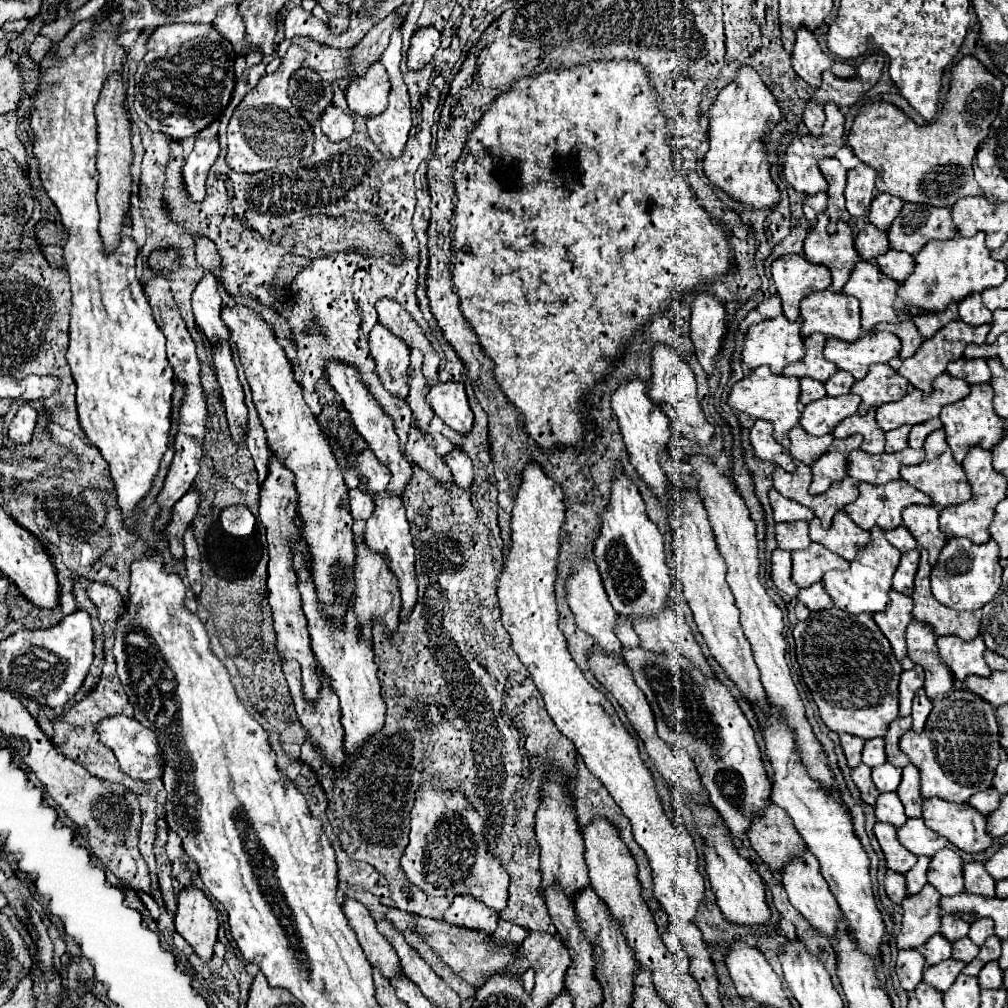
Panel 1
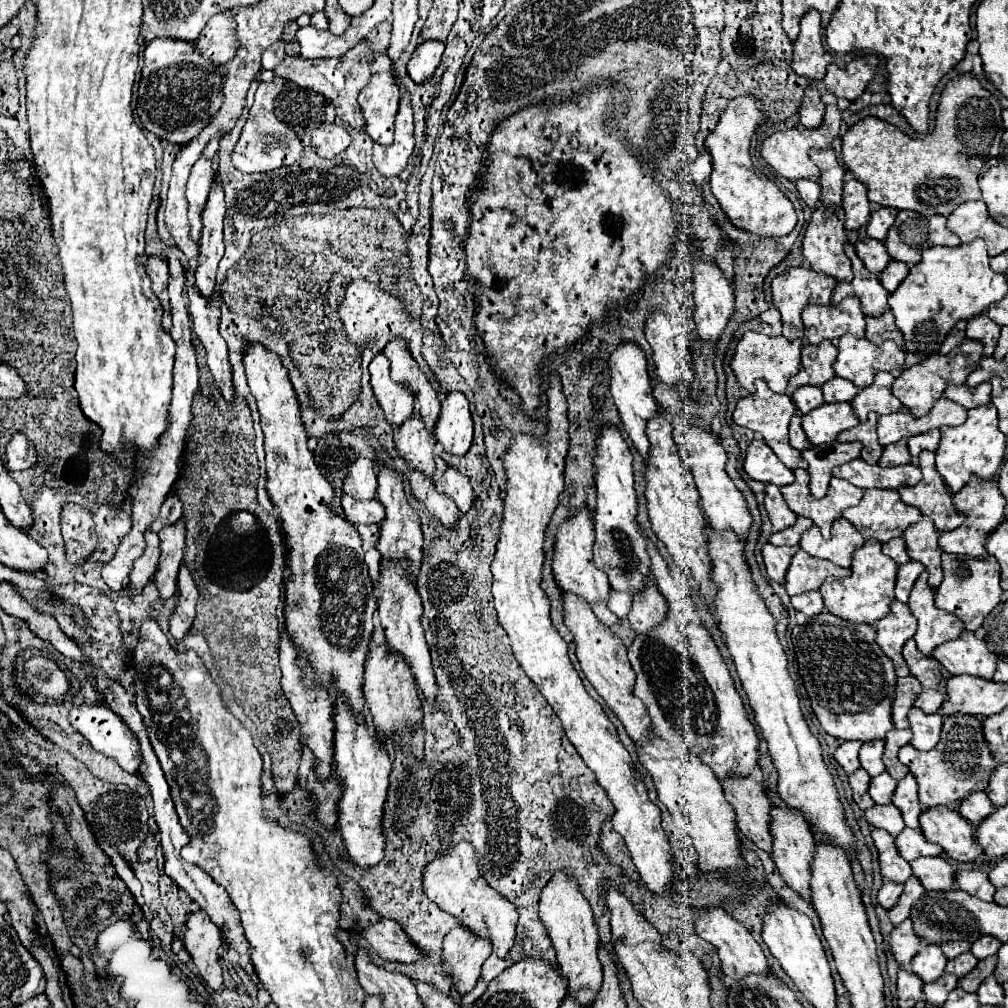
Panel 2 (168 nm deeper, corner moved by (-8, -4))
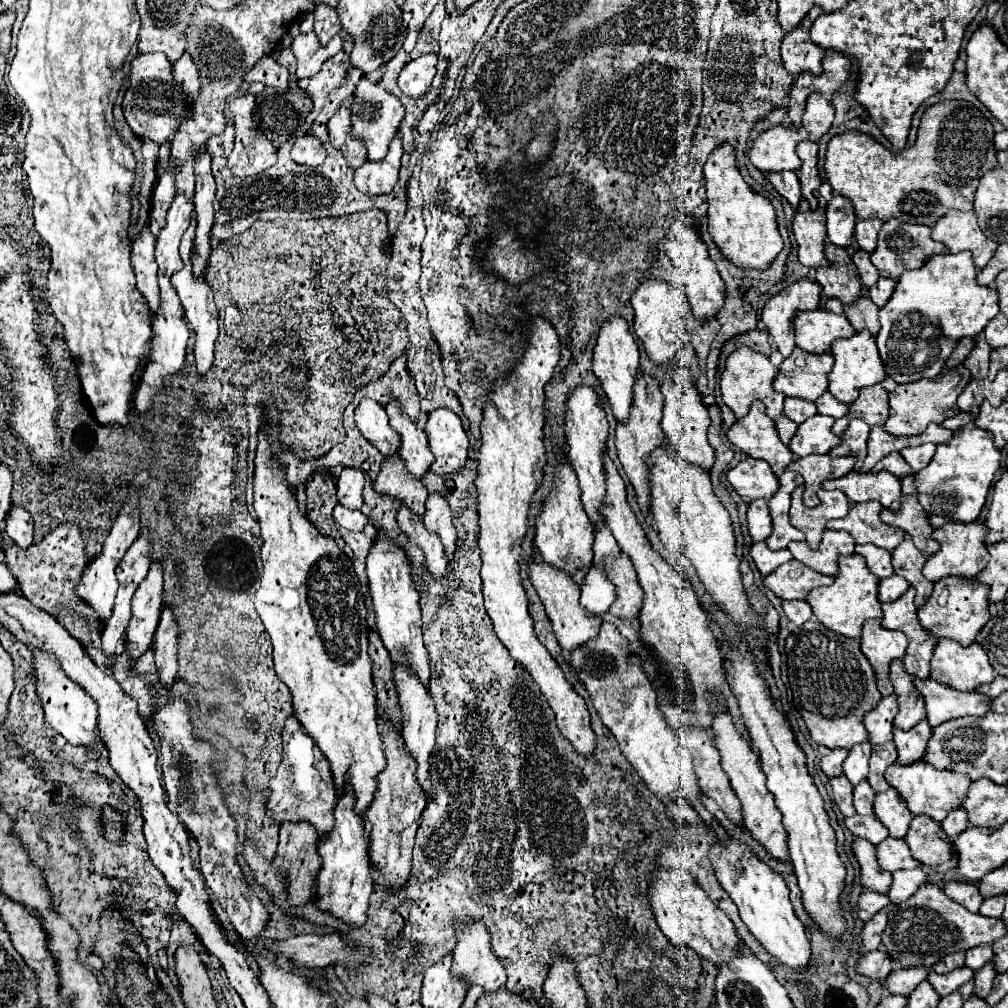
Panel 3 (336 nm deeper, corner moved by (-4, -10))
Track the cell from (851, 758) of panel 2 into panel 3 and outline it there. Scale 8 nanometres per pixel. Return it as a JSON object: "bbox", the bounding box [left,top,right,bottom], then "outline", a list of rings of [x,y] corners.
{"bbox":[821,748,849,778],"outline":[[[835,748],[831,750],[827,756],[821,758],[821,770],[833,778],[833,776],[841,776],[843,774],[843,762],[845,762],[845,756],[847,756],[849,750],[845,748]]]}

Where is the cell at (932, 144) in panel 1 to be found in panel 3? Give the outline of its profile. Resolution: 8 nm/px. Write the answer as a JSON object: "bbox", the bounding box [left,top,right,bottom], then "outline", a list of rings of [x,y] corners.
{"bbox":[825,100,997,226],"outline":[[[943,100],[927,108],[919,126],[917,142],[901,152],[891,152],[881,142],[873,140],[873,136],[857,130],[833,136],[827,146],[825,176],[837,194],[853,200],[859,220],[879,218],[887,222],[889,218],[899,218],[909,224],[933,226],[949,210],[973,210],[973,196],[981,176],[997,164],[993,134],[993,124],[983,118],[983,114],[971,102]]]}

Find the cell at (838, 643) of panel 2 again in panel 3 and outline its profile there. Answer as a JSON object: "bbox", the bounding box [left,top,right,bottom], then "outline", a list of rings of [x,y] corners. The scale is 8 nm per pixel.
{"bbox":[785,620,899,748],"outline":[[[809,620],[799,626],[797,632],[787,636],[785,654],[793,704],[801,712],[815,744],[827,748],[851,748],[853,744],[867,740],[871,744],[893,740],[893,718],[899,710],[897,696],[881,696],[877,690],[877,674],[867,656],[861,652],[857,640],[841,636],[817,620]]]}

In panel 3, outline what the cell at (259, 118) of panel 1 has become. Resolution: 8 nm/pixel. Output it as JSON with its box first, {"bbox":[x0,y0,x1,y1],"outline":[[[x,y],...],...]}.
{"bbox":[229,92,277,178],"outline":[[[247,92],[229,104],[235,116],[235,148],[229,154],[229,168],[235,176],[247,178],[271,168],[277,162],[277,148],[253,120],[255,94]]]}

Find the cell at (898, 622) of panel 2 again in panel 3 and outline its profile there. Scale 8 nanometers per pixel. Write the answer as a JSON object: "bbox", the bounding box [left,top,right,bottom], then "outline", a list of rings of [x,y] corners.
{"bbox":[861,618,907,696],"outline":[[[881,618],[867,620],[867,624],[863,626],[861,650],[877,672],[877,688],[881,688],[883,696],[889,696],[893,692],[893,684],[889,682],[889,662],[903,658],[907,644],[907,636],[903,632],[883,628]]]}

